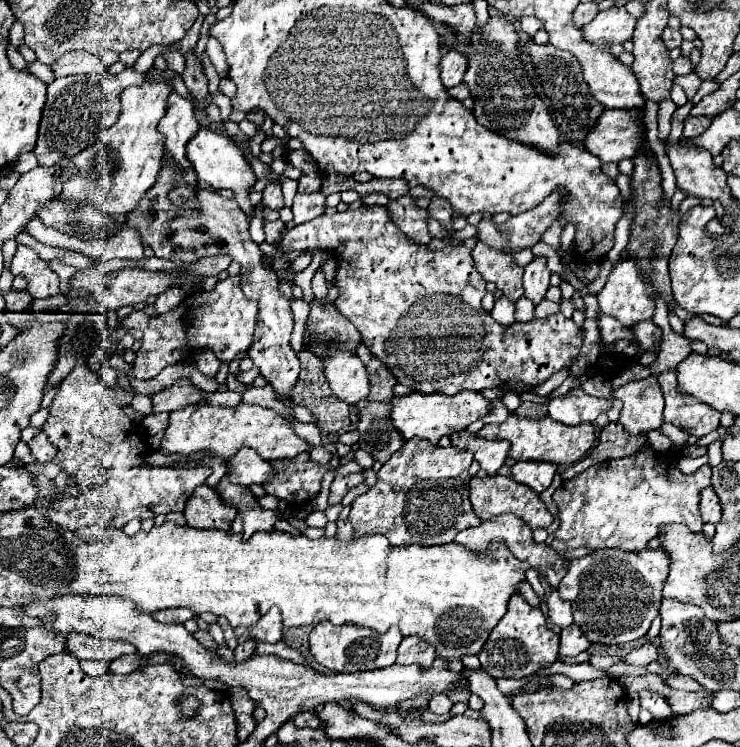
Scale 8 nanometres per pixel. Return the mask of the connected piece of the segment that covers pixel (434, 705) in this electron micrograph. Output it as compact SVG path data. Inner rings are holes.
M439 694L439 696L433 696L431 702L429 702L429 712L435 712L435 714L447 714L451 710L453 702L445 696L445 694Z

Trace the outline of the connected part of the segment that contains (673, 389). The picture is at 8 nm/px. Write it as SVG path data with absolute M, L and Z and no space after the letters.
M675 370L661 372L659 386L665 396L665 412L663 412L665 422L671 422L677 428L681 428L687 434L693 434L697 438L719 428L721 412L715 408L709 408L709 406L697 408L697 404L701 404L701 402L679 390Z

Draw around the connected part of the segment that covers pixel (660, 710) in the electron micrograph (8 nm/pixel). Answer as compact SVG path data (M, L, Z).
M643 690L639 694L641 694L641 708L649 710L653 714L653 718L657 718L657 720L669 720L669 718L673 718L673 710L667 704L663 694L649 692L649 690Z

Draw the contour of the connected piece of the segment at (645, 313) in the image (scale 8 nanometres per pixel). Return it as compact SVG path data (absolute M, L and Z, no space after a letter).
M631 258L621 260L613 268L605 288L597 294L597 300L603 314L619 320L627 328L643 320L653 320L655 314L651 288L645 284Z

